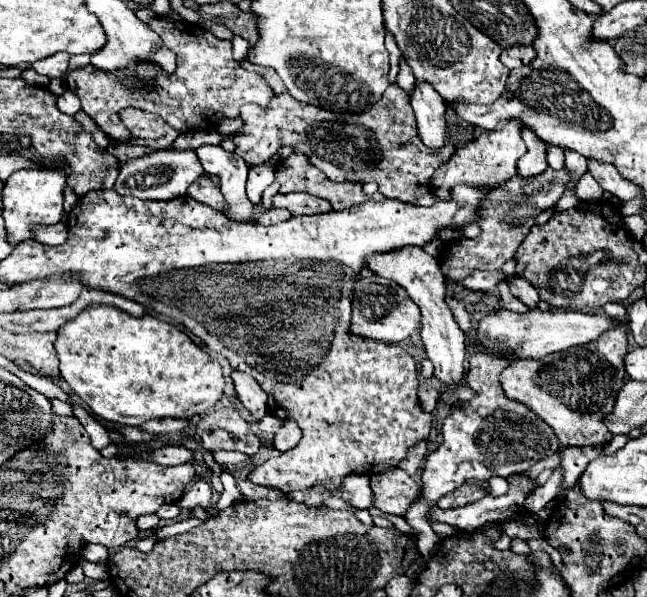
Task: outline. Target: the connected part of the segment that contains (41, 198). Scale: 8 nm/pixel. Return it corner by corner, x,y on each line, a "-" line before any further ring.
38,166
16,170
2,188
2,216
8,230
8,242
18,244
32,238
32,224
56,224
62,220
66,172
60,166

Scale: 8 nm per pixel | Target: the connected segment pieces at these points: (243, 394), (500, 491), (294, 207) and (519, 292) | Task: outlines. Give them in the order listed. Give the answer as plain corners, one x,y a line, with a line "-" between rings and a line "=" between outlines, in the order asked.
232,370
230,374
232,382
234,382
234,390
238,400
244,404
246,410
252,412
252,420
262,420
268,414
268,394
260,388
260,384
244,372
=
494,476
488,480
488,488
492,496
502,496
508,491
508,480
502,476
=
276,194
272,198
276,208
286,208
290,210
294,216
302,216
302,214
326,214
332,210
332,204
326,202
324,198
318,196
310,196
310,194
=
514,276
514,278
510,280
510,290
512,290
512,294
514,294
520,302
524,302
530,310
536,310
536,308
538,308
540,296
538,296
538,292
534,290
534,286
532,286
530,282
526,282
524,278

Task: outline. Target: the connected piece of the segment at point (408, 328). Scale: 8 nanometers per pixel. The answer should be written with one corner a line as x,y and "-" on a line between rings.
382,276
360,278
354,286
354,314
352,314
352,332
374,338
376,342
392,344
402,342
420,328
420,308
410,300
408,292
392,280

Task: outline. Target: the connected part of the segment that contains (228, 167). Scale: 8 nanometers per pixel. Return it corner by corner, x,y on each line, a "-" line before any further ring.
220,146
196,148
198,160
208,174
220,176
220,190
224,194
224,218
230,222
250,222
256,214
256,204
246,194
248,164
234,152
226,152

